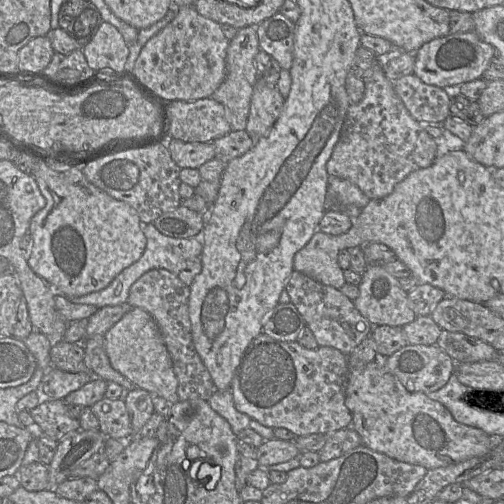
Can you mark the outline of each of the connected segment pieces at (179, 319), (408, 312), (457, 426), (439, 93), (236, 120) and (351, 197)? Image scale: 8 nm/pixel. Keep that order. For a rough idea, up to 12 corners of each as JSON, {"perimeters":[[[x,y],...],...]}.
{"perimeters":[[[160,268],[127,302],[155,320],[179,401],[209,403],[217,388],[193,343],[190,286]],[[369,263],[354,306],[373,326],[417,317],[408,293],[382,264]],[[383,358],[349,369],[363,445],[427,470],[494,438],[409,392]],[[414,74],[392,84],[420,124],[441,125],[451,97]],[[256,28],[229,41],[225,79],[210,97],[231,131],[246,130],[254,85]],[[329,175],[326,210],[364,208],[352,182]]]}

